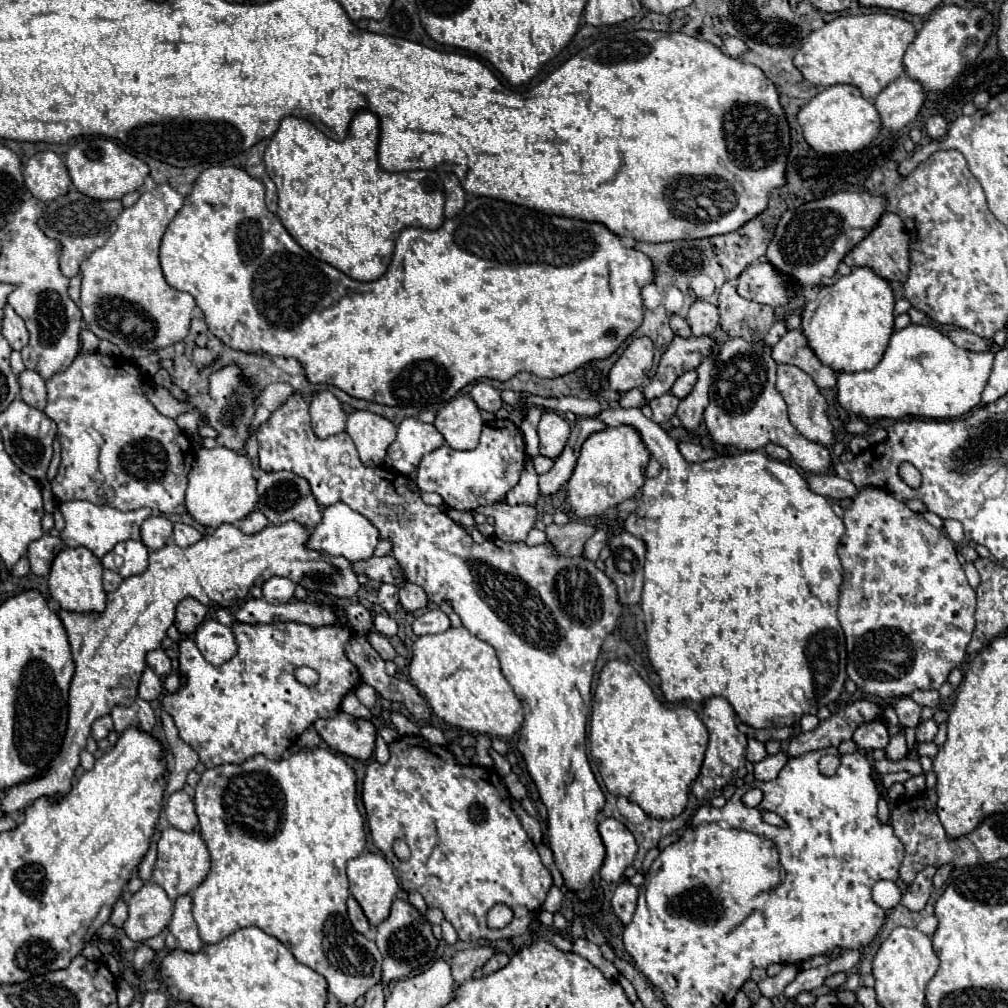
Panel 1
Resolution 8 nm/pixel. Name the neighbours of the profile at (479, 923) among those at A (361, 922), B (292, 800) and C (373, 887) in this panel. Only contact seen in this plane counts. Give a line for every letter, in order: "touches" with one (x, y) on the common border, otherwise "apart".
A: apart
B: touches (366, 830)
C: touches (392, 869)

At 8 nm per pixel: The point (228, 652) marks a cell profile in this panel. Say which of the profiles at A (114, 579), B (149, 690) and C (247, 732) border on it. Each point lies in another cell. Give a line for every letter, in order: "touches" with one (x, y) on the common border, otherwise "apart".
A: apart
B: apart
C: touches (226, 660)

